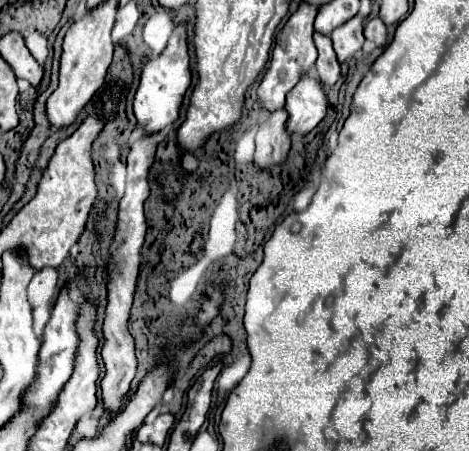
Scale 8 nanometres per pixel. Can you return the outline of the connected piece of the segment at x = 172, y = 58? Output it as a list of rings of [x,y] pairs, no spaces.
[[[178,25],[166,45],[166,49],[152,61],[148,61],[140,75],[140,85],[134,97],[134,117],[136,127],[142,127],[146,135],[162,131],[166,125],[172,125],[178,119],[180,103],[184,99],[186,89],[190,87],[190,57],[188,57],[188,43],[186,43],[186,27]]]

